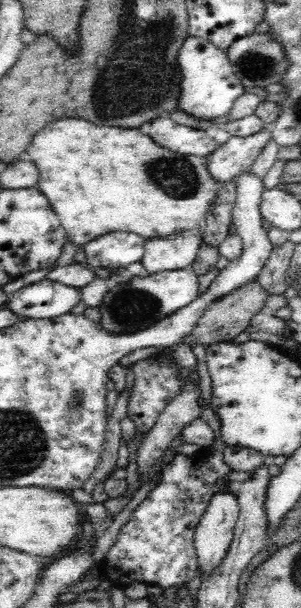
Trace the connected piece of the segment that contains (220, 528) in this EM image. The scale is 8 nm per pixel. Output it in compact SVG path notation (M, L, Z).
M235 485L230 489L218 491L208 501L194 536L194 548L198 561L198 568L202 570L202 581L216 568L220 561L226 556L233 536L235 535L235 524L240 514Z

